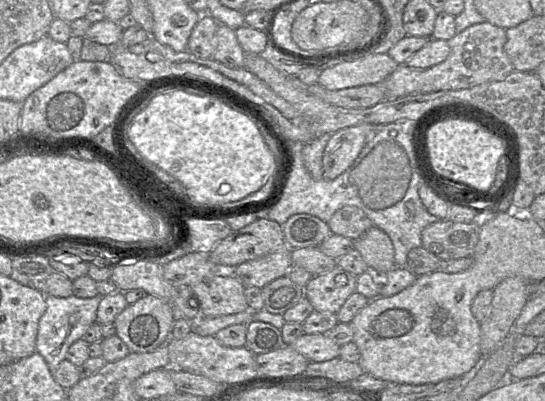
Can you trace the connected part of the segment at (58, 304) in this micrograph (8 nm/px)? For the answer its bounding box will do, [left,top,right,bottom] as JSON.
[36,295,103,374]

